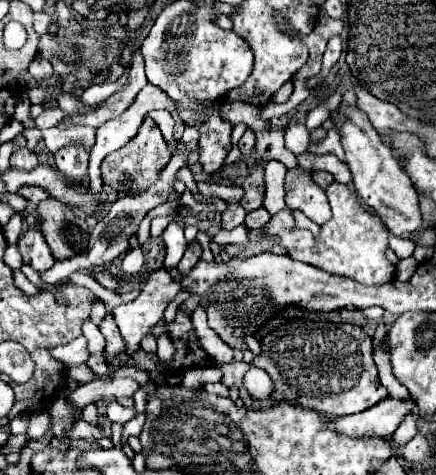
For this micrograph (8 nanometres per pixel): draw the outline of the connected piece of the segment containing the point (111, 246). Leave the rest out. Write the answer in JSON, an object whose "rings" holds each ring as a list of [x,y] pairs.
{"rings":[[[187,125],[187,127],[185,127],[185,133],[183,133],[183,137],[181,137],[181,141],[183,141],[185,147],[183,147],[177,155],[171,157],[169,165],[159,173],[159,177],[157,177],[157,181],[155,181],[153,187],[145,189],[145,193],[139,193],[139,195],[123,195],[123,197],[119,197],[119,199],[111,205],[111,209],[97,221],[97,225],[95,225],[93,231],[91,231],[89,249],[87,249],[87,253],[85,253],[83,257],[73,259],[73,261],[55,263],[55,265],[57,265],[57,267],[55,267],[57,273],[61,273],[61,275],[59,275],[61,279],[69,277],[73,271],[83,271],[83,269],[91,269],[91,267],[99,267],[99,265],[113,263],[113,261],[117,261],[119,257],[123,257],[123,255],[129,251],[129,237],[137,233],[141,219],[143,219],[153,207],[161,205],[161,203],[165,201],[165,197],[169,197],[169,193],[173,191],[173,183],[177,181],[177,177],[175,177],[177,169],[181,169],[181,167],[187,165],[187,153],[197,147],[197,141],[199,141],[197,127],[195,127],[195,125]]]}

